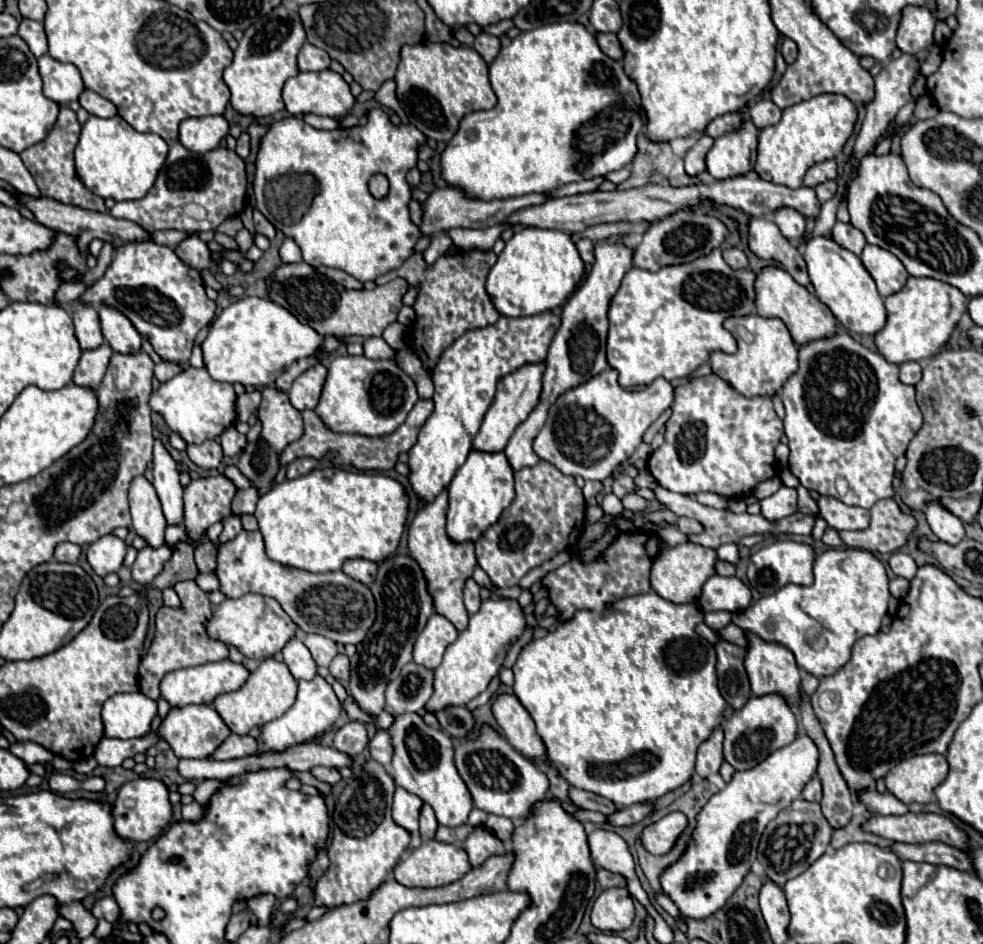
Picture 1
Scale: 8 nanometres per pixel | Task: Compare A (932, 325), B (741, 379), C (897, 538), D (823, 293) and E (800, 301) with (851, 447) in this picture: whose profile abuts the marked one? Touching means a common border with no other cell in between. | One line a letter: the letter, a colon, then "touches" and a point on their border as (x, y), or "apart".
A: touches (885, 357)
B: touches (793, 373)
C: touches (880, 500)
D: touches (848, 331)
E: touches (821, 339)

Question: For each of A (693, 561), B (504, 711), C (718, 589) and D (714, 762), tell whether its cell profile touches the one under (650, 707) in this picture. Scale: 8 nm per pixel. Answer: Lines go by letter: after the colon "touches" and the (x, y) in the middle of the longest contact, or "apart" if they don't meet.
A: touches (671, 601)
B: touches (533, 724)
C: touches (699, 608)
D: touches (700, 745)

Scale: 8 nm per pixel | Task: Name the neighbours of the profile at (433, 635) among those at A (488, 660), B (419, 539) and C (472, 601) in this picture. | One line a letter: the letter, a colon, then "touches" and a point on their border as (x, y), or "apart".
A: touches (444, 652)
B: touches (448, 621)
C: apart

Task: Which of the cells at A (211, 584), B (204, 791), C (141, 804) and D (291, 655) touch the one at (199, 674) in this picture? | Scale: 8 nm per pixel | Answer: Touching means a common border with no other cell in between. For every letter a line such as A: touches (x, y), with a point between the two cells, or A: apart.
A: apart
B: apart
C: apart
D: apart

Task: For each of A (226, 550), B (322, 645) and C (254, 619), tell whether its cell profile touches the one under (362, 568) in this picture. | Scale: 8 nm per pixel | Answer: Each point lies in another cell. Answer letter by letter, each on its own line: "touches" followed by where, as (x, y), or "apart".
A: touches (350, 576)
B: apart
C: apart

